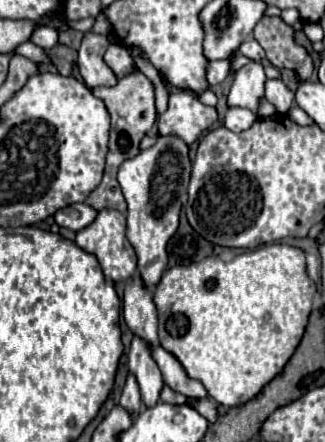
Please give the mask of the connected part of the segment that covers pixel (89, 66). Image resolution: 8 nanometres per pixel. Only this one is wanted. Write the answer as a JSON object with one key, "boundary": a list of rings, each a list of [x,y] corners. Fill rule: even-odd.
{"boundary":[[[90,31],[84,33],[84,39],[78,51],[78,71],[88,87],[116,83],[116,75],[102,59],[106,49],[108,49],[108,39],[104,35],[94,35]]]}

